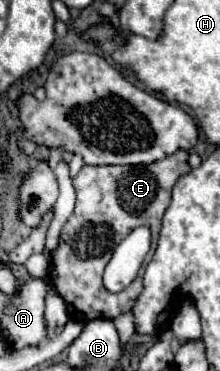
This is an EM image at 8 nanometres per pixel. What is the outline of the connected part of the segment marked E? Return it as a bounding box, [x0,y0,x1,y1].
[50,150,190,320]

